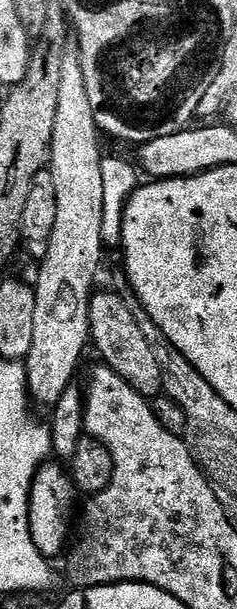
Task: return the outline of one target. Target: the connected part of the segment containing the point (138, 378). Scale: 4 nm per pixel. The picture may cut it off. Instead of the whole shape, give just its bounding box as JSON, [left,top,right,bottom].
[89,290,164,401]

